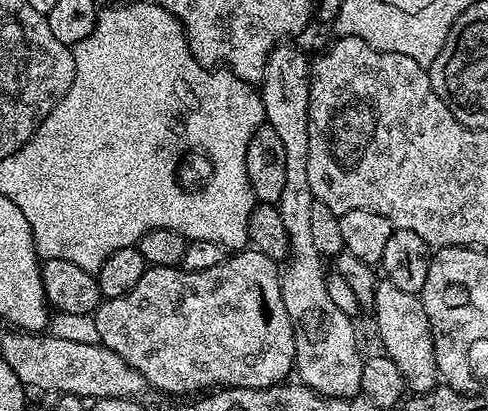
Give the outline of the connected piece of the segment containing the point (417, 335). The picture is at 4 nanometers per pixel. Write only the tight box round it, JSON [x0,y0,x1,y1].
[372,281,440,393]

